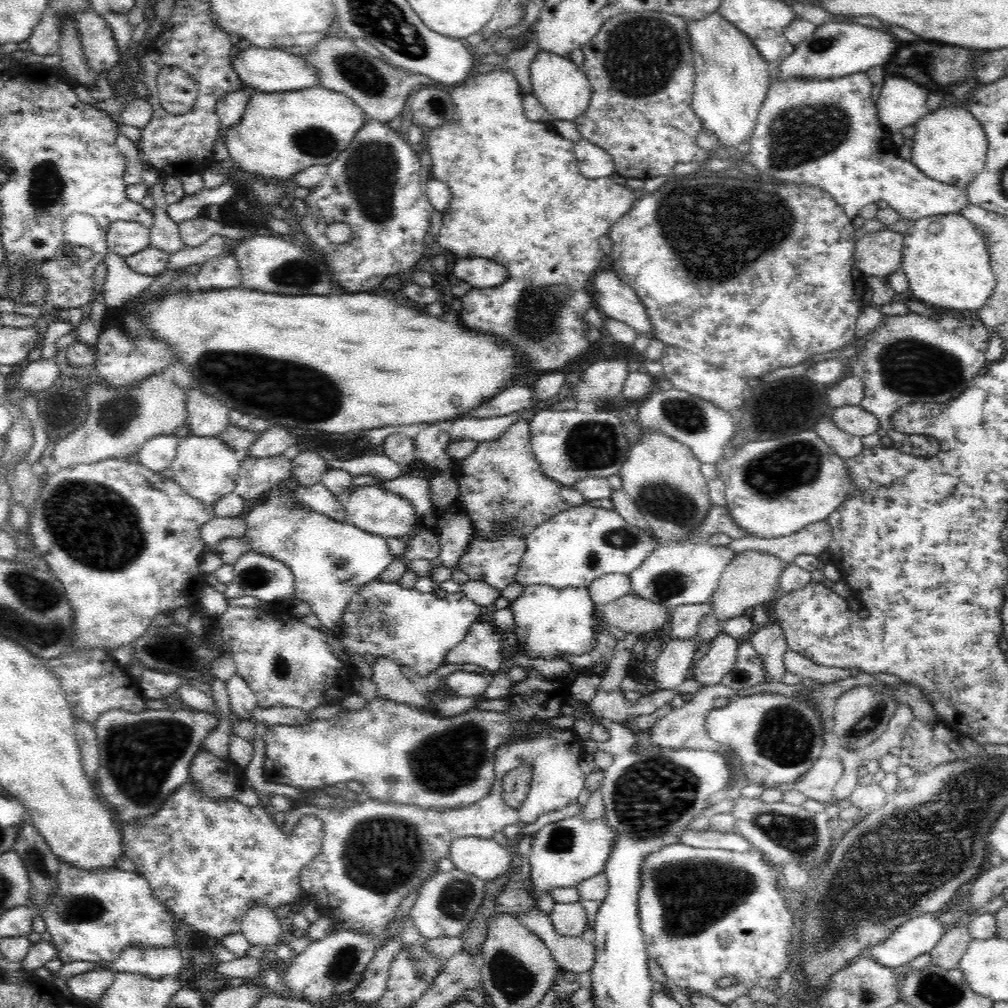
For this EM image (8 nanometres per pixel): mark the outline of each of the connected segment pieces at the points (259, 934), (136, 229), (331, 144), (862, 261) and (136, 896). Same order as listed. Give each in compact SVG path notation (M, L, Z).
M254 904L242 920L241 931L244 937L253 945L280 944L282 926L278 922L275 910L268 906Z
M116 220L108 226L105 245L121 257L132 256L150 246L150 229L140 222Z
M320 86L251 94L244 116L227 130L224 143L235 166L268 178L286 180L315 165L330 165L348 148L368 118L348 96Z
M888 228L854 240L854 262L864 276L888 278L901 268L904 235Z
M61 862L58 872L59 886L56 894L48 898L48 903L38 912L43 917L47 930L52 935L52 943L58 949L58 959L62 964L75 960L104 963L113 961L128 945L142 947L171 947L179 945L174 931L174 916L166 910L152 893L149 883L137 872L126 872L119 868L106 870L78 870L68 862Z

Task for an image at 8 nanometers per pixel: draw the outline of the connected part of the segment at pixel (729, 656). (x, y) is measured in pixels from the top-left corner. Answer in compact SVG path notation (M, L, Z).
M723 632L713 640L708 654L692 665L690 678L700 682L703 687L721 683L724 674L732 670L738 650L738 639Z

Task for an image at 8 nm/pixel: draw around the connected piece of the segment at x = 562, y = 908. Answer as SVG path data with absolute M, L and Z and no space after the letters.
M582 900L572 904L556 903L553 911L548 915L558 935L590 938L584 931L588 929L586 908Z

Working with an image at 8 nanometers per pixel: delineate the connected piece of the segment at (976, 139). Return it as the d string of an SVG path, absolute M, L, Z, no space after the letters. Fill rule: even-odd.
M941 105L937 111L928 112L924 118L918 119L915 128L911 160L932 180L966 189L976 175L984 171L988 150L987 134L980 121L965 105Z

